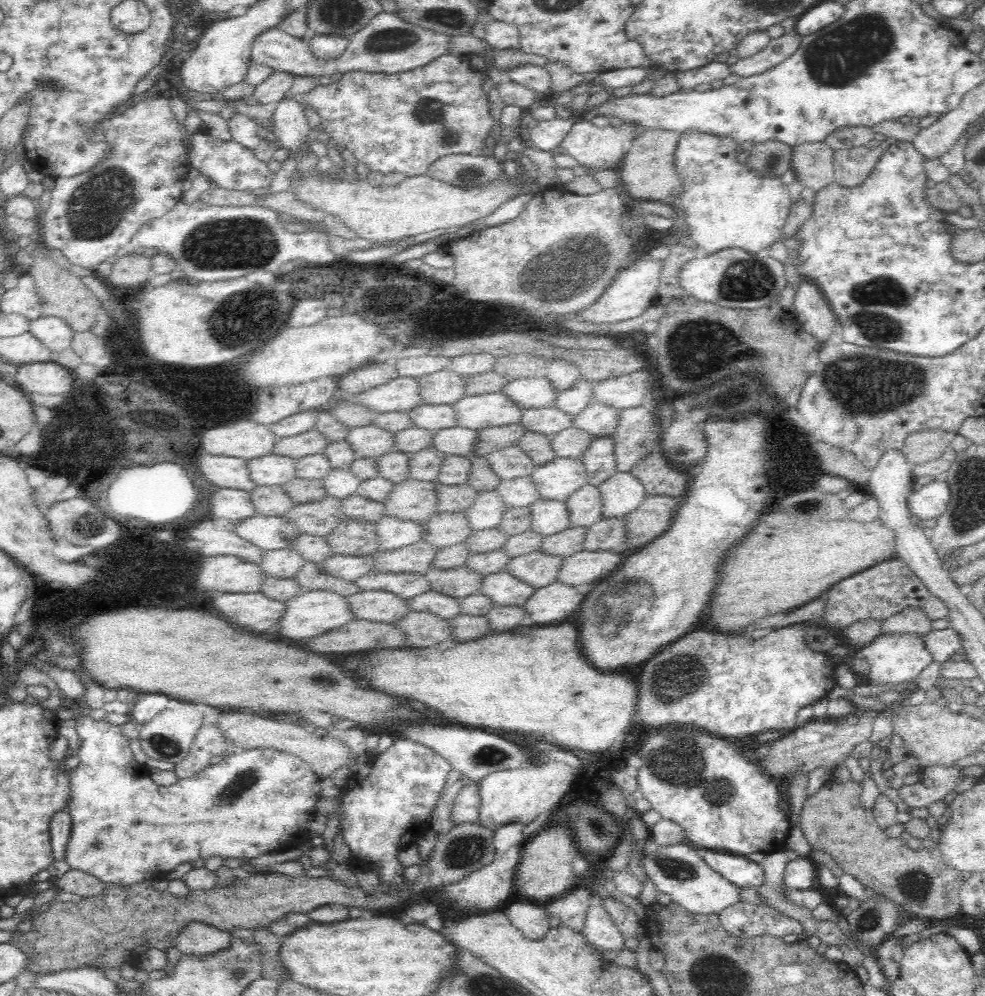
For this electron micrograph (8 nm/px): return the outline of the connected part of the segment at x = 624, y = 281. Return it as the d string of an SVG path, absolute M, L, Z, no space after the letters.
M638 260L638 262L630 264L616 276L612 286L592 306L580 310L578 316L586 322L596 322L596 324L612 324L612 322L622 322L622 320L640 316L652 302L659 301L662 297L658 296L658 294L662 294L661 288L658 288L660 268L662 268L660 260L650 260L650 262Z

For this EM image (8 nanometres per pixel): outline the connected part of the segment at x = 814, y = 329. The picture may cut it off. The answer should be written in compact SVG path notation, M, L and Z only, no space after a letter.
M800 276L797 288L793 300L796 318L802 322L808 334L816 336L818 342L826 342L832 334L832 326L836 324L834 313L830 310L821 289L811 280Z

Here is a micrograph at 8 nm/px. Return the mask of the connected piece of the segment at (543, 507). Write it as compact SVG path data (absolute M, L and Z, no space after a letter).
M534 500L528 507L530 509L530 530L537 532L540 537L550 537L568 528L568 509L566 503L557 500Z

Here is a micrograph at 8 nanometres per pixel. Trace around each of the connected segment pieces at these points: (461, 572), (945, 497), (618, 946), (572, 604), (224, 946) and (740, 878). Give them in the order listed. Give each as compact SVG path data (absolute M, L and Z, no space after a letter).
M466 566L448 570L430 568L423 575L430 585L430 591L436 591L455 599L478 593L483 578L482 575L470 571Z
M944 478L918 485L907 500L910 514L929 524L929 521L936 520L937 516L947 511L950 496L950 487Z
M589 906L585 915L584 937L600 952L618 952L625 948L625 939L603 906Z
M560 582L535 589L532 596L522 604L527 626L558 625L578 610L584 594Z
M193 922L176 938L176 946L184 956L208 956L228 950L234 938L231 933L223 932L204 923Z
M698 848L696 852L706 861L710 868L718 872L718 875L721 875L740 889L757 889L766 884L764 869L755 861L750 861L746 857L728 852L718 854L719 851L712 852L712 850L702 850L702 848Z

